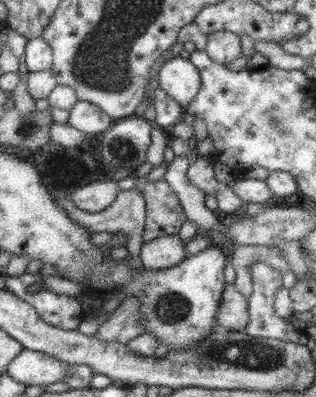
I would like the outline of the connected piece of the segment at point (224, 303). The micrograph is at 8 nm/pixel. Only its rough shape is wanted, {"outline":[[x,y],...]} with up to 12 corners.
{"outline":[[232,284],[222,288],[215,323],[242,331],[247,302]]}

